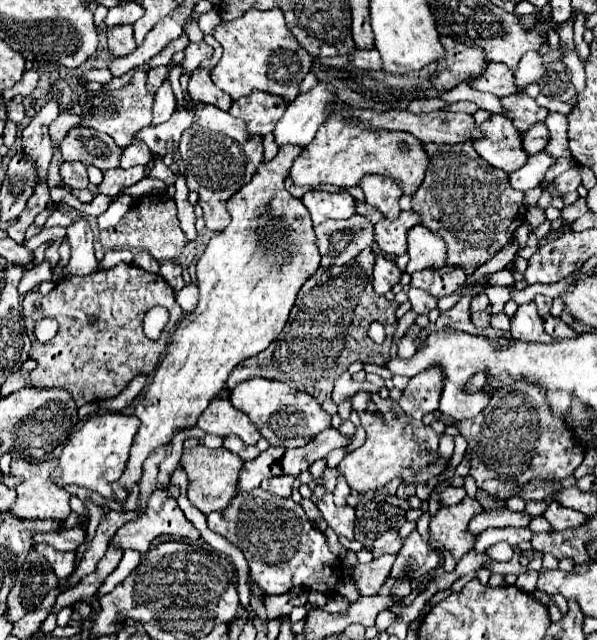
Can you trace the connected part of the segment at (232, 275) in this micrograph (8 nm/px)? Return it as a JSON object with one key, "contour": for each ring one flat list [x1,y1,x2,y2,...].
{"contour":[[283,146,271,162,263,162,257,168,249,184,245,184,239,192,235,192,229,198,229,226,209,240,203,256,197,260,199,304,193,312,185,314,183,320,175,326,167,354,155,370,155,376,145,396,135,406,135,416,141,420,141,428,135,434,135,442,131,446,131,456,127,460,123,476,117,482,113,482,115,502,125,504,133,486,141,482,145,458,149,458,153,450,169,444,177,430,193,428,201,412,209,406,209,402,227,390,227,378,231,370,239,366,245,358,263,352,281,334,293,308,297,290,301,290,301,286,311,278,311,274,317,272,321,256,317,250,317,240,313,234,309,212,299,202,299,198,293,198,283,186,283,180,289,176,289,168,299,156,299,152,299,146]]}

